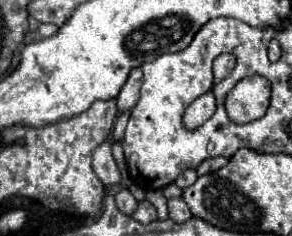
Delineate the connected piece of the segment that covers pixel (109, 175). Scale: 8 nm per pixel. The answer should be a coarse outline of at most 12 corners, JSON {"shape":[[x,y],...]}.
{"shape":[[111,142],[93,150],[93,170],[105,186],[121,180]]}

